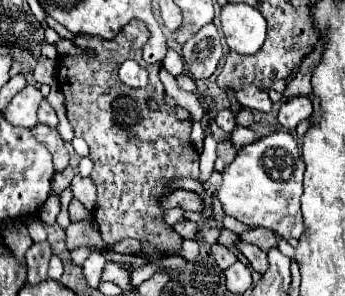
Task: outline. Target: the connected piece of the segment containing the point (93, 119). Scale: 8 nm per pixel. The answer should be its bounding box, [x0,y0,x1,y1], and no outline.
[58,20,200,252]

